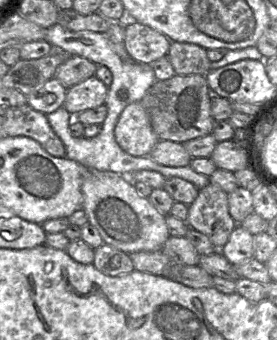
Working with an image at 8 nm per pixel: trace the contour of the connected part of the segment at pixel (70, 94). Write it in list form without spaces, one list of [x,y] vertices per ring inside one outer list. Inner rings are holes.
[[[95,75],[67,89],[63,106],[74,116],[105,104],[108,87]]]

